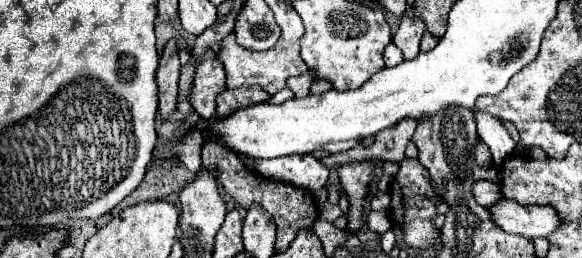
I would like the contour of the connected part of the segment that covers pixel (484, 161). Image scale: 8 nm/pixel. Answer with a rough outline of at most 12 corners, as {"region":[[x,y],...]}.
{"region":[[479,141],[475,147],[475,161],[491,169],[491,151]]}

